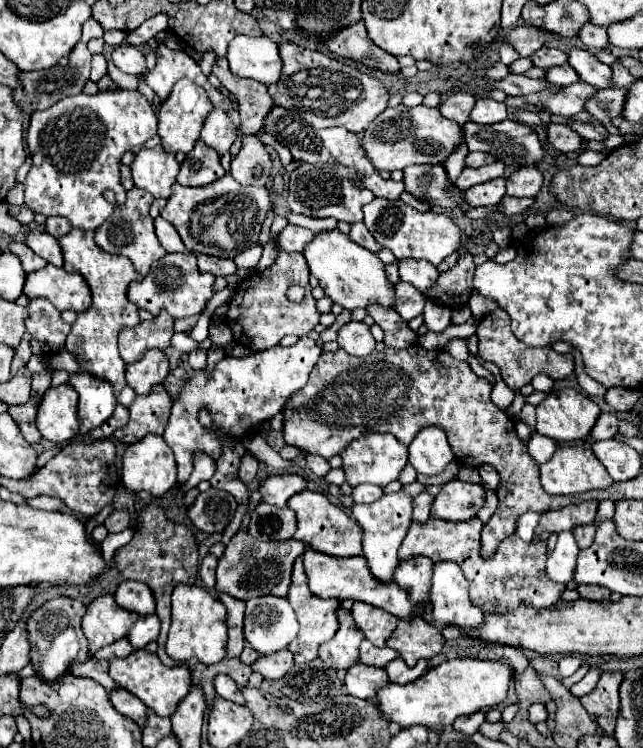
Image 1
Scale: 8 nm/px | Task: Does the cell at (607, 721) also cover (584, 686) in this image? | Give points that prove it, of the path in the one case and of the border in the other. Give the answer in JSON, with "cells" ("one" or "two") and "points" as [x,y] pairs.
{"cells":"two","points":[[580,698],[584,698],[586,695],[588,695],[588,693],[591,693],[596,688],[597,682],[600,680],[601,677],[601,672]]}

